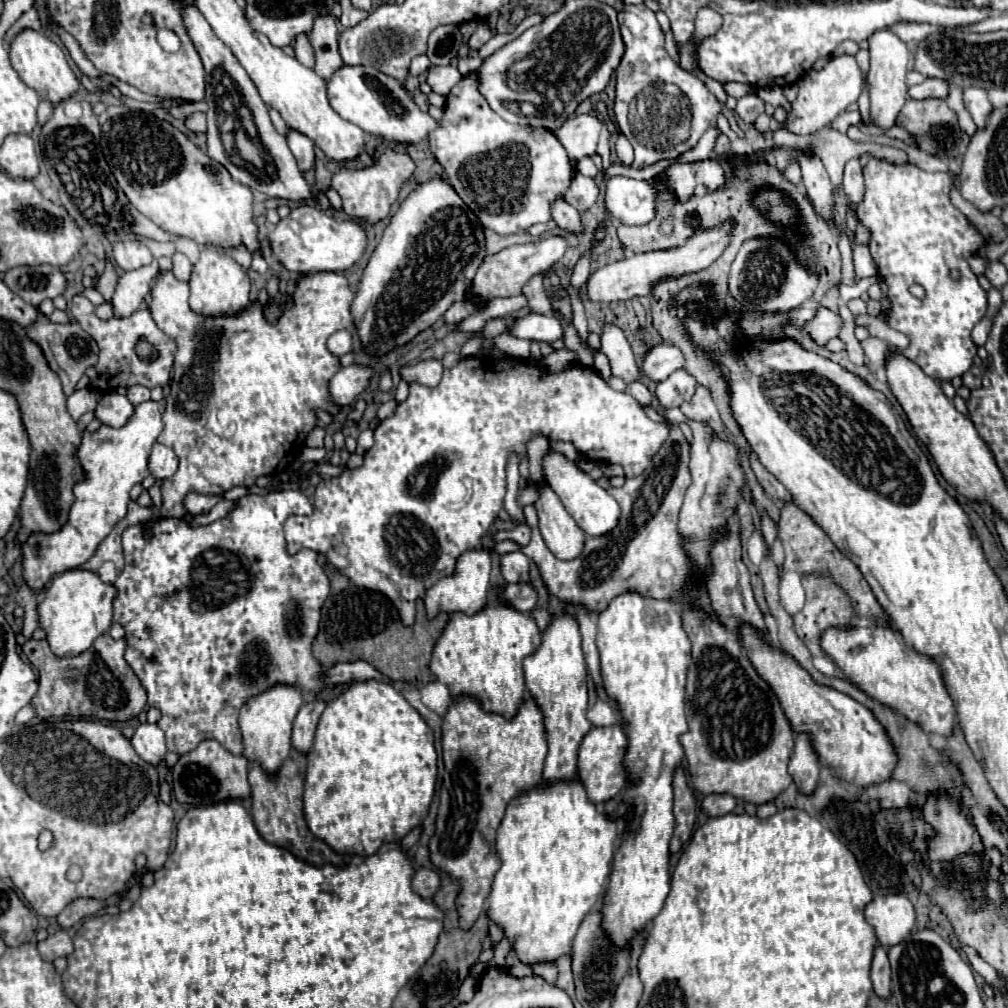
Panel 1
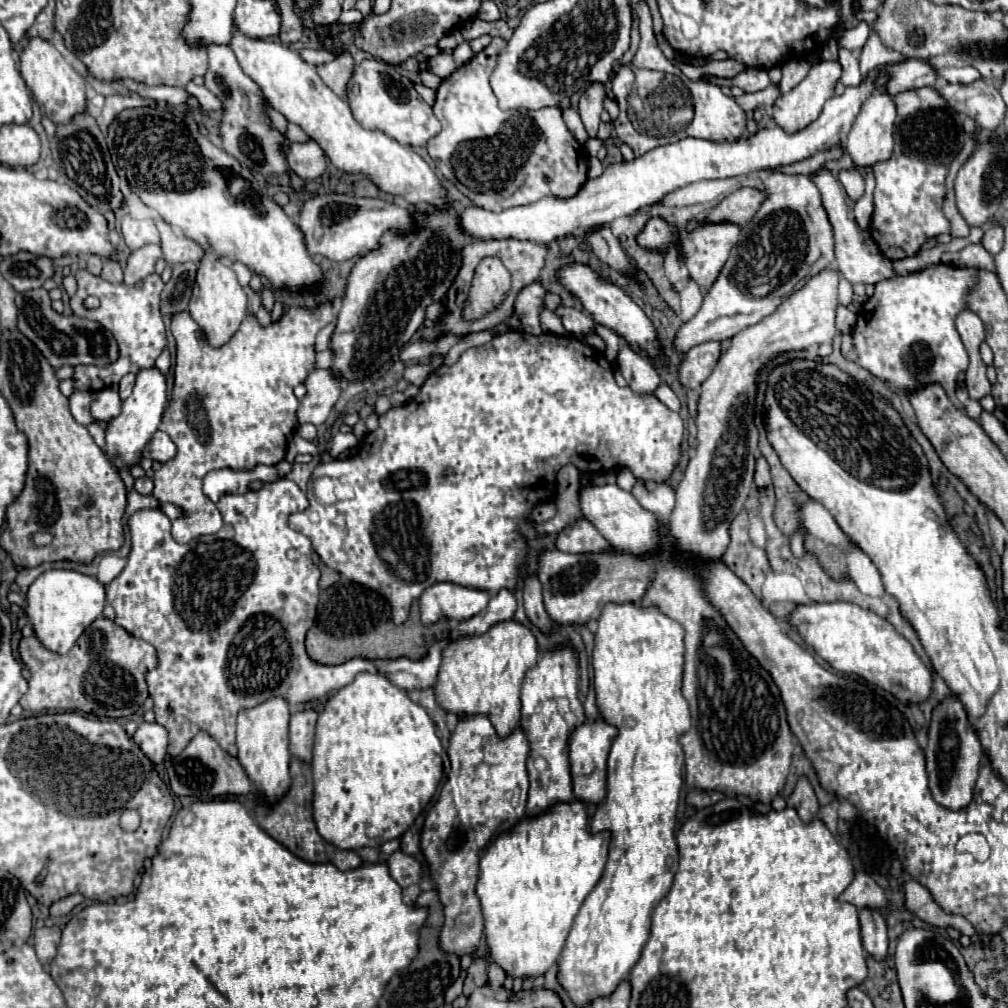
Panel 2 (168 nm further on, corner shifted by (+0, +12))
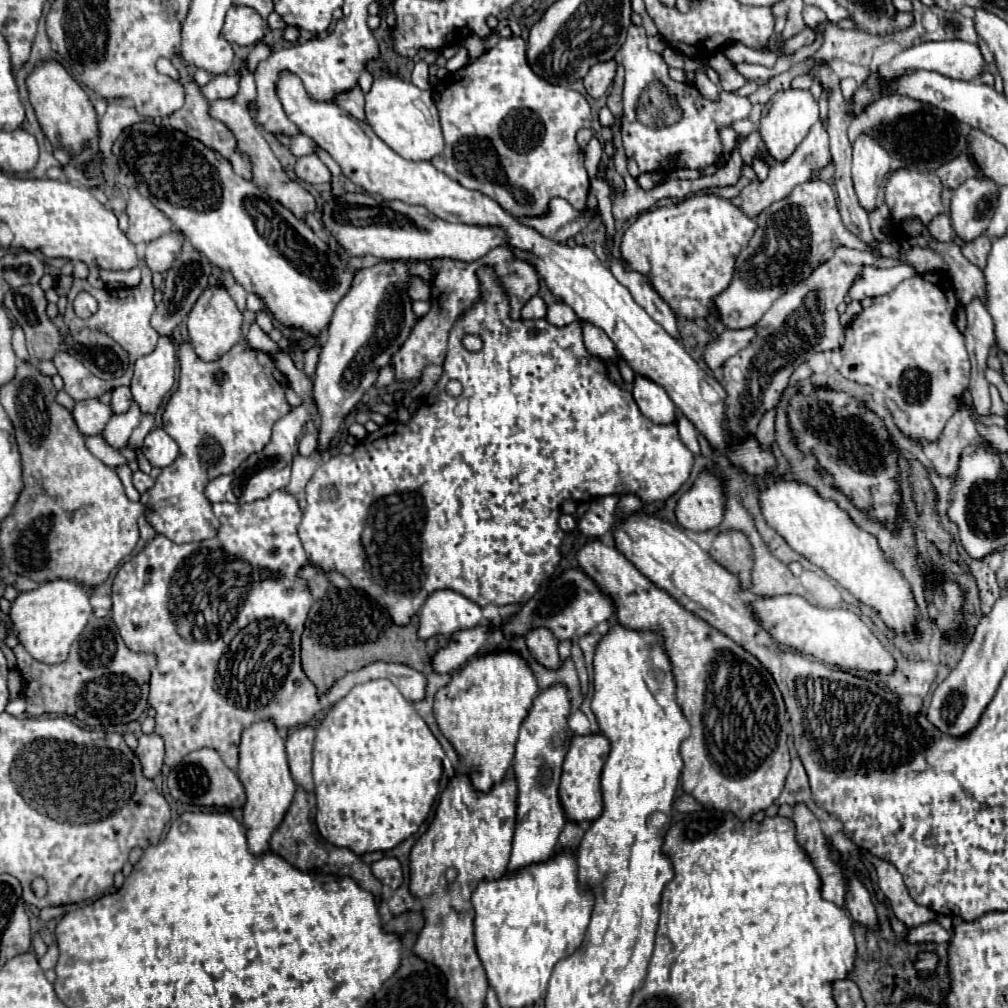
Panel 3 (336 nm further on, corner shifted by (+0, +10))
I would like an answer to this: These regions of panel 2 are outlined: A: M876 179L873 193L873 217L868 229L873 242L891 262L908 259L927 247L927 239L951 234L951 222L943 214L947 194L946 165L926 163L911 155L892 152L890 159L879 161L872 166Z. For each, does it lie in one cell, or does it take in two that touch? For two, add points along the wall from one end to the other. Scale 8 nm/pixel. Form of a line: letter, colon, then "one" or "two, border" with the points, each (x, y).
A: one

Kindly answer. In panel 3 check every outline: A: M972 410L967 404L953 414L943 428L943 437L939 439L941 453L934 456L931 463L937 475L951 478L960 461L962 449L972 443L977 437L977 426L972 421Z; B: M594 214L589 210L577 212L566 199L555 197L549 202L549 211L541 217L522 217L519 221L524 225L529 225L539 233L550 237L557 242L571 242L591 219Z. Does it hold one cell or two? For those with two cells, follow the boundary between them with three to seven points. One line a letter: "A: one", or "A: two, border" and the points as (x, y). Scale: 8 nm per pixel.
A: one
B: one

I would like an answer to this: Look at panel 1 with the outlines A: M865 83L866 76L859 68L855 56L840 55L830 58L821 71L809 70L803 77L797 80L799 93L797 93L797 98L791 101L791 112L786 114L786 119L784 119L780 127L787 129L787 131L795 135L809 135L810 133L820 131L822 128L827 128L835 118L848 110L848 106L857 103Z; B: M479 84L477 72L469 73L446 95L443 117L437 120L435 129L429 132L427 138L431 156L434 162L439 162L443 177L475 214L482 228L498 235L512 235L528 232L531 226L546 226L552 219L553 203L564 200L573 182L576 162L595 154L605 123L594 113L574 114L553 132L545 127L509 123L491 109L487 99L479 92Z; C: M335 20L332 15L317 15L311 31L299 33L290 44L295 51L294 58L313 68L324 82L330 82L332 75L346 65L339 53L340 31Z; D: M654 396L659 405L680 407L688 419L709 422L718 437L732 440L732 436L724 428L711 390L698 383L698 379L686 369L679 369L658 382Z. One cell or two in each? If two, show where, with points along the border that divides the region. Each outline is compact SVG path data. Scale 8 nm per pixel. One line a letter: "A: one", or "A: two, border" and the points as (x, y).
A: one
B: two, border (553, 132), (569, 156), (569, 160), (574, 165)
C: two, border (307, 34), (306, 37), (314, 56), (313, 67)
D: two, border (700, 384), (695, 389), (692, 397), (679, 406)

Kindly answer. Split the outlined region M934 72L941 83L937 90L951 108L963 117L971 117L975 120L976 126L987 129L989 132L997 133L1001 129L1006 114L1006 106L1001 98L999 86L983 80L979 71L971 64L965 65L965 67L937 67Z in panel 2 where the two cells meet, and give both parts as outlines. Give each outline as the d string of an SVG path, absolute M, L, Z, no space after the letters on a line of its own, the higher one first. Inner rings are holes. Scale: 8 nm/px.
M971 64L965 67L937 67L934 72L941 84L969 84L981 78L979 71Z
M983 78L969 84L941 84L940 95L963 117L971 117L976 126L997 133L1006 114L999 86L987 83Z

